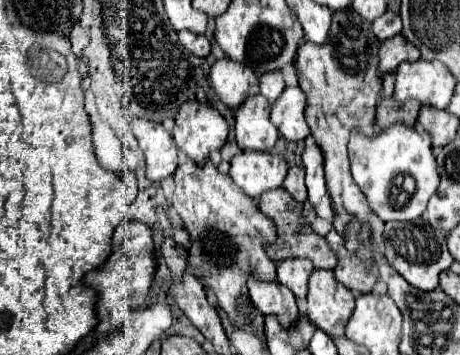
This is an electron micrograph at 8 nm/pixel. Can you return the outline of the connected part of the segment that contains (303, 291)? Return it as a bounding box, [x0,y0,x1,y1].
[277,258,313,298]

